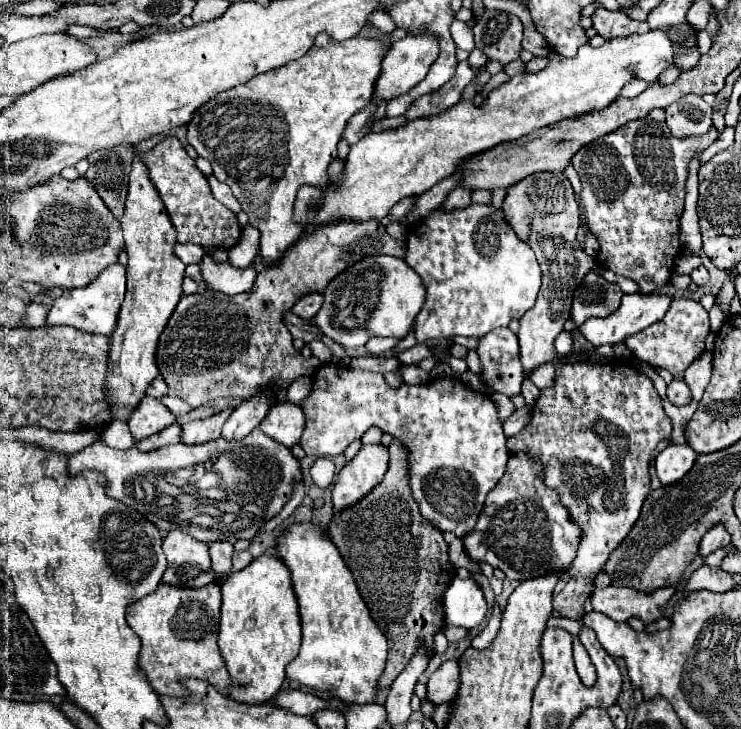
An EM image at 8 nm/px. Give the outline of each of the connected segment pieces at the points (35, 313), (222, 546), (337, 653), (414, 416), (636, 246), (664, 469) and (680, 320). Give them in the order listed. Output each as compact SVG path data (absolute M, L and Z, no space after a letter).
M29 303L25 311L25 323L29 327L43 327L47 317L47 309L41 303Z
M215 541L209 545L211 561L213 561L213 571L219 581L223 581L231 573L231 555L233 555L233 545L229 541Z
M301 523L291 525L285 535L279 537L277 555L283 559L283 563L291 571L293 589L299 601L299 615L301 615L301 627L303 627L303 643L297 659L293 659L287 667L287 677L291 681L297 681L305 685L307 689L315 693L331 693L333 697L351 703L351 705L369 705L377 699L377 679L381 677L381 671L385 671L385 659L387 659L387 639L381 635L381 629L377 623L373 623L369 609L365 607L365 601L361 599L357 585L353 581L353 575L347 571L337 547L329 541L325 531L315 527L313 523Z
M321 363L315 371L311 395L301 403L301 407L307 415L307 425L299 445L307 455L313 457L335 457L343 453L345 447L361 437L363 431L371 425L401 439L411 451L411 489L415 501L419 503L421 515L425 515L425 519L429 519L437 529L451 531L457 537L465 537L477 523L485 503L485 495L499 483L509 459L503 427L493 401L483 393L471 391L459 379L433 379L425 385L403 383L399 389L391 389L387 387L381 373Z
M629 121L627 125L609 133L607 137L589 143L571 159L571 165L579 173L583 185L581 201L585 207L587 225L599 241L599 253L595 261L601 267L633 279L643 293L655 293L669 283L673 259L681 249L679 217L683 213L689 159L693 159L697 149L709 147L717 139L719 131L715 127L711 127L709 133L701 137L677 139L671 135L669 127L663 121Z
M667 445L655 459L657 477L663 485L679 481L695 463L697 453L689 445Z
M679 297L673 299L669 311L661 321L649 325L645 331L639 331L637 335L631 335L629 339L625 339L625 345L637 359L649 363L651 367L663 367L673 375L677 375L683 373L705 351L707 335L709 335L707 311L701 307L699 301L689 297Z

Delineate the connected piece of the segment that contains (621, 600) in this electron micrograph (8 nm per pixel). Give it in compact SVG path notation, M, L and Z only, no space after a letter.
M595 587L591 593L593 609L611 617L613 621L629 621L631 617L641 619L643 623L655 623L663 617L663 609L669 599L675 595L673 587L663 587L651 595L633 591L633 587Z

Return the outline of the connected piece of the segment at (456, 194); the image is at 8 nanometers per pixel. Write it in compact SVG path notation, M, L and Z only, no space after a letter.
M457 187L457 189L453 189L449 195L447 195L447 199L445 199L445 203L439 207L439 209L443 209L443 211L455 211L455 209L463 209L463 207L467 207L469 205L469 199L471 199L471 191L463 191L461 187Z

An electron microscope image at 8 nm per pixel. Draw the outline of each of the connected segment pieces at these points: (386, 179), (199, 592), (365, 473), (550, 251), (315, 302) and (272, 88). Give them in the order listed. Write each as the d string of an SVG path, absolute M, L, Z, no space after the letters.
M665 31L611 39L603 47L591 47L587 43L569 59L551 51L545 69L511 77L501 87L493 89L479 105L461 99L437 115L407 121L405 127L369 133L359 143L351 145L339 189L327 187L321 209L307 231L311 231L313 225L329 223L333 219L383 219L401 199L419 195L453 175L465 155L469 157L499 143L519 139L571 115L607 107L619 97L629 81L641 79L645 83L655 83L671 65L675 65L675 41Z
M161 583L159 589L127 609L127 623L141 639L139 667L149 675L159 695L189 699L183 679L203 679L217 687L219 693L229 691L229 673L217 647L217 627L221 609L221 587L211 583L201 589L181 589Z
M383 443L363 445L359 453L345 463L333 487L335 511L345 509L367 495L389 469L389 449Z
M553 171L525 177L521 183L515 183L507 189L501 209L517 237L535 251L543 271L543 285L537 303L521 317L521 329L517 333L521 365L525 375L529 375L533 369L545 363L555 365L561 363L561 359L565 361L565 355L557 355L553 341L569 319L571 299L577 283L587 275L589 269L593 269L595 261L575 241L579 229L579 211L573 199L573 187L565 173Z
M303 295L295 305L293 305L293 311L305 319L305 321L311 321L315 317L315 313L319 311L323 303L323 295Z
M321 33L301 59L289 61L283 67L261 73L243 85L223 91L193 113L193 119L187 125L187 143L195 147L199 157L211 161L213 175L231 187L249 217L249 225L259 229L259 257L269 267L305 233L305 227L293 219L297 191L303 185L313 185L315 189L325 191L329 183L327 167L337 157L337 143L343 135L345 123L371 101L385 53L387 49L375 39L353 37L339 43Z

